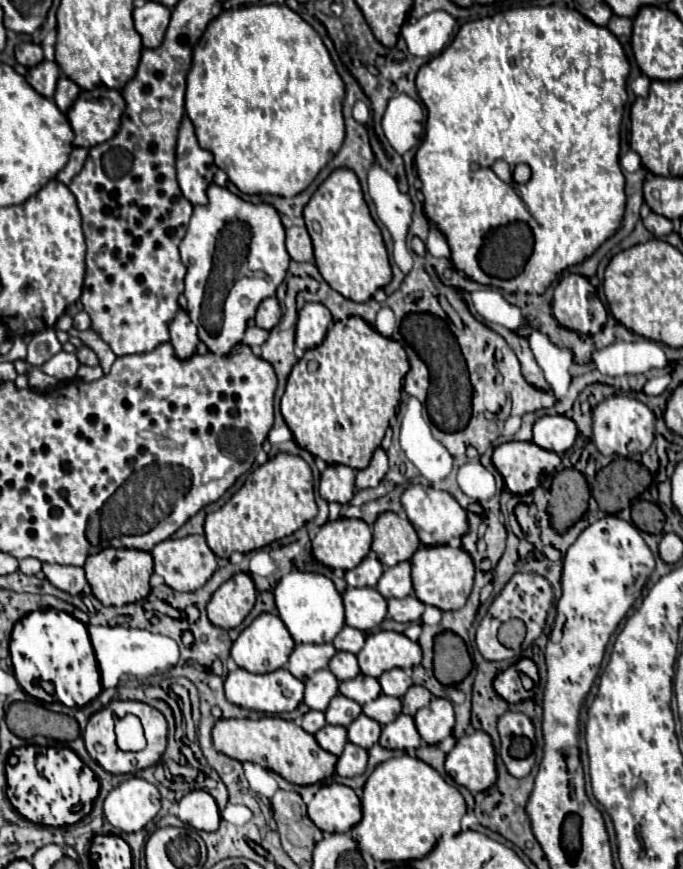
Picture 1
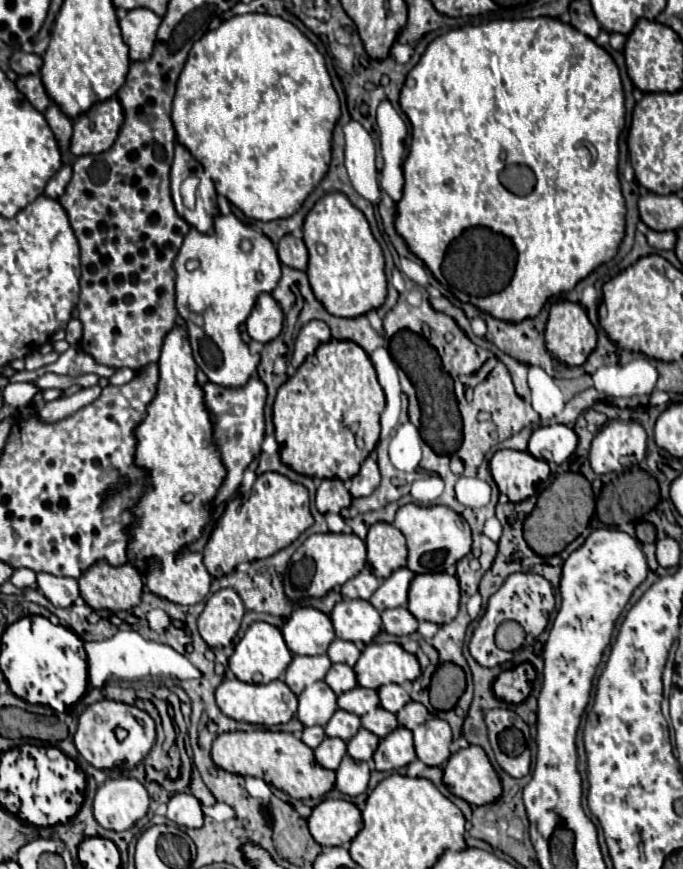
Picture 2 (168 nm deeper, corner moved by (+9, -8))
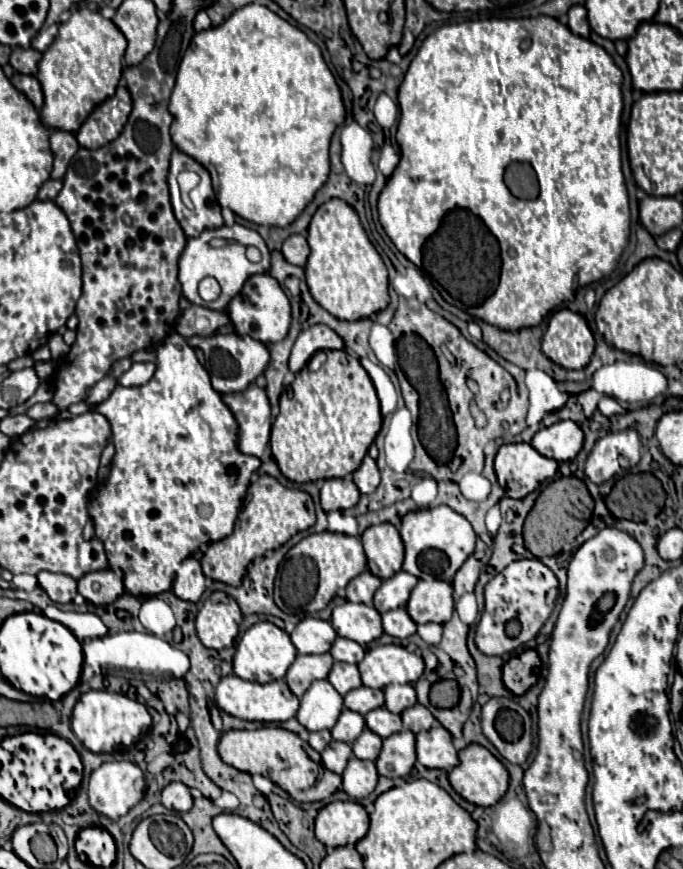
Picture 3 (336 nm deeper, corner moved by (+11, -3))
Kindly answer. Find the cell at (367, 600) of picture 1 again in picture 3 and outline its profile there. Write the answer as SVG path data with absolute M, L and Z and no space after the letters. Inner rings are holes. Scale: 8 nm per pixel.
M343 603L333 609L331 625L339 637L357 641L359 645L367 647L371 641L383 635L381 615L375 607L363 603Z

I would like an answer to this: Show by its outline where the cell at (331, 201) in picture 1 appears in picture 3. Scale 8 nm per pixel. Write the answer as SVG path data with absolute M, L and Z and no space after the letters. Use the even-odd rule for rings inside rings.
M339 199L323 203L311 219L307 241L311 247L311 255L305 265L307 287L311 297L333 317L357 321L371 317L389 305L387 269L351 205Z

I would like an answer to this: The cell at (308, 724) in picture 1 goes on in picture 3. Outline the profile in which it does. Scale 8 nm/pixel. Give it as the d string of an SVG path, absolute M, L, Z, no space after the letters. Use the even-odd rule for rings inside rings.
M327 729L309 735L309 745L311 745L315 751L319 751L319 753L329 745L329 741L331 741L331 731L327 731Z

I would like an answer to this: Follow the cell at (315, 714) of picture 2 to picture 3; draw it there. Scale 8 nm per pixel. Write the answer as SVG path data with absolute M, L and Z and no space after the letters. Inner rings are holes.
M315 681L301 697L301 707L297 711L297 721L307 731L333 729L343 711L343 695L335 691L329 681Z

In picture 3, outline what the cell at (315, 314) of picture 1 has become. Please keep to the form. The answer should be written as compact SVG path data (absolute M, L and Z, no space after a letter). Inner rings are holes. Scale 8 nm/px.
M313 325L313 327L301 331L293 345L291 357L289 357L289 369L293 373L301 371L309 363L313 353L323 351L323 349L345 349L345 343L327 325Z

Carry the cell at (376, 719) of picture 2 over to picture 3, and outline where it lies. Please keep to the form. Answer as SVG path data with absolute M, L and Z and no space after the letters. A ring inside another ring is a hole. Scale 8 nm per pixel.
M379 707L379 709L373 709L371 713L365 715L365 721L367 721L367 727L377 733L379 737L389 737L393 733L399 733L403 729L401 725L401 717L391 713L389 709L385 707Z

